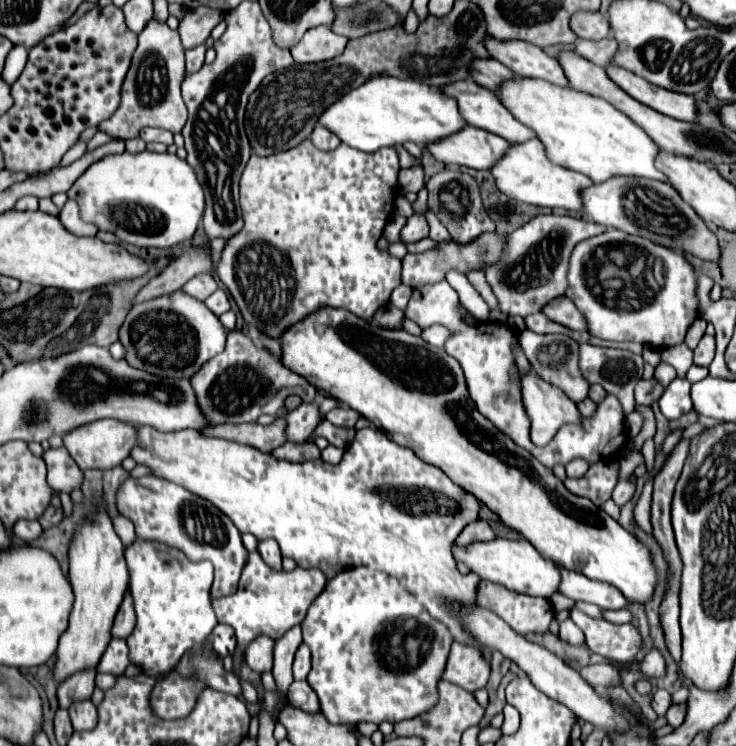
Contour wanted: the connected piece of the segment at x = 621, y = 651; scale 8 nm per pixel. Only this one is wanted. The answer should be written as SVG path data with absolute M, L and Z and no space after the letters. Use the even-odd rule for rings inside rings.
M572 610L570 618L584 632L586 644L596 654L602 654L610 660L632 662L640 650L640 634L630 624L612 624L606 620L590 618L580 610Z

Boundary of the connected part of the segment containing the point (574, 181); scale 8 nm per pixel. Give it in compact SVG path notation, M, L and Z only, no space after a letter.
M538 138L520 142L520 144L510 144L508 154L504 154L492 168L490 168L494 182L500 192L508 194L510 198L534 206L546 206L546 208L566 208L566 210L580 210L582 200L580 200L580 190L590 186L592 180L580 172L562 168L558 164L552 164L546 158L544 146Z

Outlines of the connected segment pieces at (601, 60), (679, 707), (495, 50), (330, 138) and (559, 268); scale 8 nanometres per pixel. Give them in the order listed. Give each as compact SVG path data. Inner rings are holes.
M612 36L604 38L604 40L578 40L576 42L576 52L600 66L610 64L612 56L616 54L616 48L618 48L618 44Z
M686 702L684 704L672 704L670 710L666 712L668 724L674 728L678 728L684 722L684 716L686 716Z
M488 36L484 40L488 44L488 54L510 68L516 76L524 78L542 78L558 86L568 86L566 76L556 58L548 56L542 48L532 46L524 40L496 40Z
M316 126L316 128L314 128L310 140L312 140L312 144L314 144L316 148L320 148L320 150L324 150L324 152L334 150L334 148L340 144L340 140L338 140L330 130L326 130L326 128L322 128L322 126Z
M540 214L508 236L504 258L486 270L486 280L500 302L500 310L508 316L528 316L540 312L552 298L564 296L568 280L568 258L574 246L586 238L606 232L604 226L572 216Z

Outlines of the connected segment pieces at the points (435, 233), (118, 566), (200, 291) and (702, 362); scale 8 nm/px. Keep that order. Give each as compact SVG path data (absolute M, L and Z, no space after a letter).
M428 210L426 218L430 220L430 238L432 238L432 240L436 240L436 242L440 242L440 240L452 240L452 238L448 236L448 230L444 228L444 224L438 220L438 216L436 216L432 210Z
M100 502L100 514L94 516L94 520L90 524L82 524L76 530L76 536L74 536L72 546L70 546L70 572L68 572L68 580L72 584L76 600L74 600L74 608L72 608L72 614L70 614L70 626L60 636L60 644L58 644L58 650L56 650L56 664L52 668L52 676L54 676L54 680L58 684L60 684L60 680L70 678L76 672L82 672L82 670L98 666L100 656L106 650L106 644L112 640L112 634L110 634L112 622L114 622L114 616L116 616L116 612L120 608L122 596L124 596L124 592L128 588L128 580L130 580L128 566L124 562L124 544L120 542L118 534L114 532L112 520L104 512L104 504L102 502Z
M198 274L198 276L194 276L192 280L188 280L188 282L182 286L182 290L184 290L186 294L194 296L194 298L200 300L200 302L204 302L216 288L218 288L218 282L216 282L214 276L210 276L210 274Z
M704 336L698 344L698 348L694 350L694 364L696 366L710 366L712 358L714 358L714 336Z

